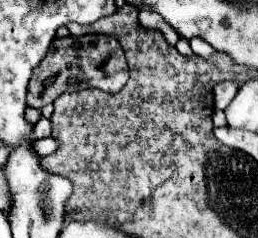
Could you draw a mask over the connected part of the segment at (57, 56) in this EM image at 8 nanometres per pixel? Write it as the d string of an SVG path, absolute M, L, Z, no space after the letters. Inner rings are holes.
M95 33L81 35L81 37L69 35L65 39L55 37L55 41L51 41L51 49L47 51L45 59L33 69L33 77L29 81L29 91L27 91L27 107L41 109L47 103L53 103L63 93L73 93L73 91L91 89L91 87L97 87L103 91L111 89L111 93L117 93L119 89L123 89L127 79L129 79L129 69L123 55L123 47L115 37L95 35Z

